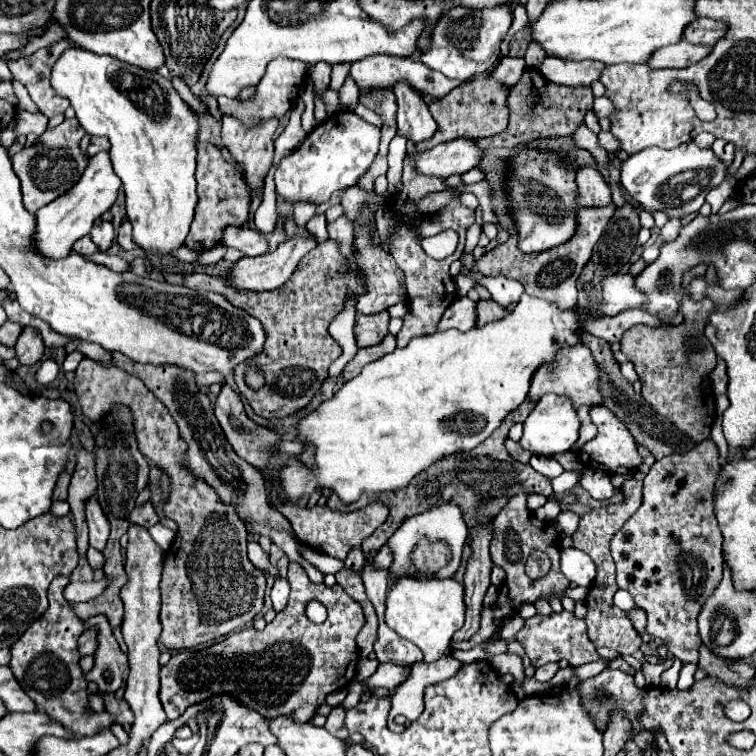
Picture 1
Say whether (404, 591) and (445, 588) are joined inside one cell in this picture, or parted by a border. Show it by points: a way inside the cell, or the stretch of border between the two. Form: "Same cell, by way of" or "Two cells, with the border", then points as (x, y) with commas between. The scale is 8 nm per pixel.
Same cell, by way of (425, 593)

